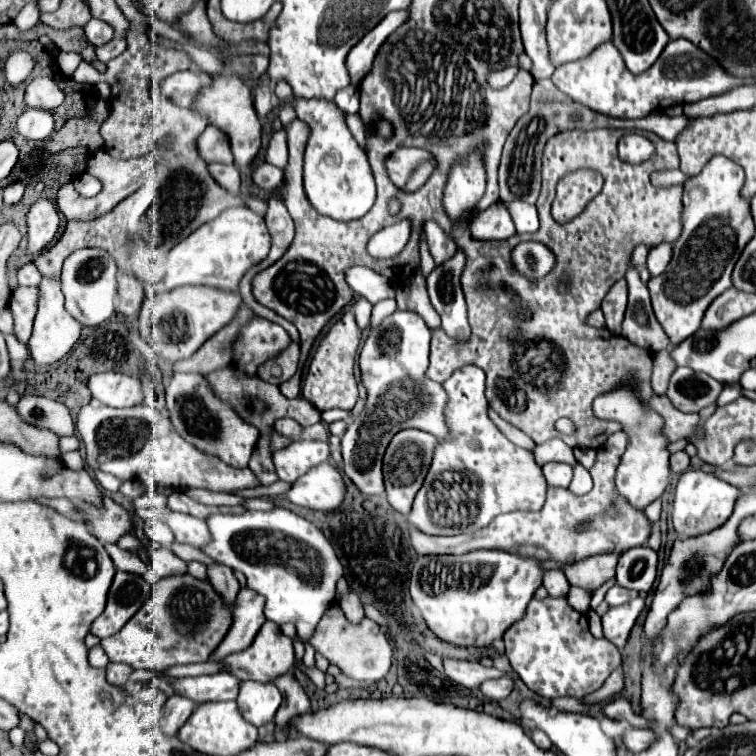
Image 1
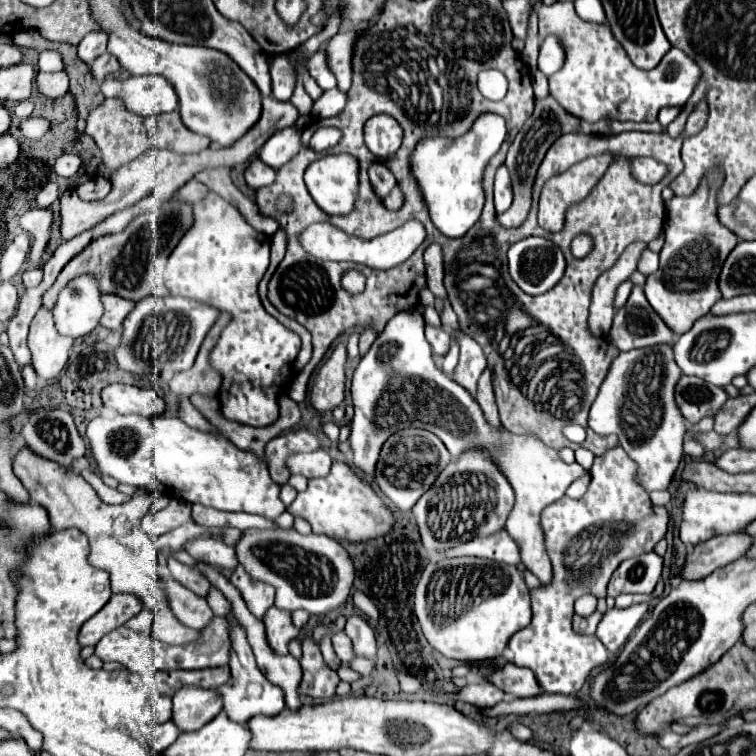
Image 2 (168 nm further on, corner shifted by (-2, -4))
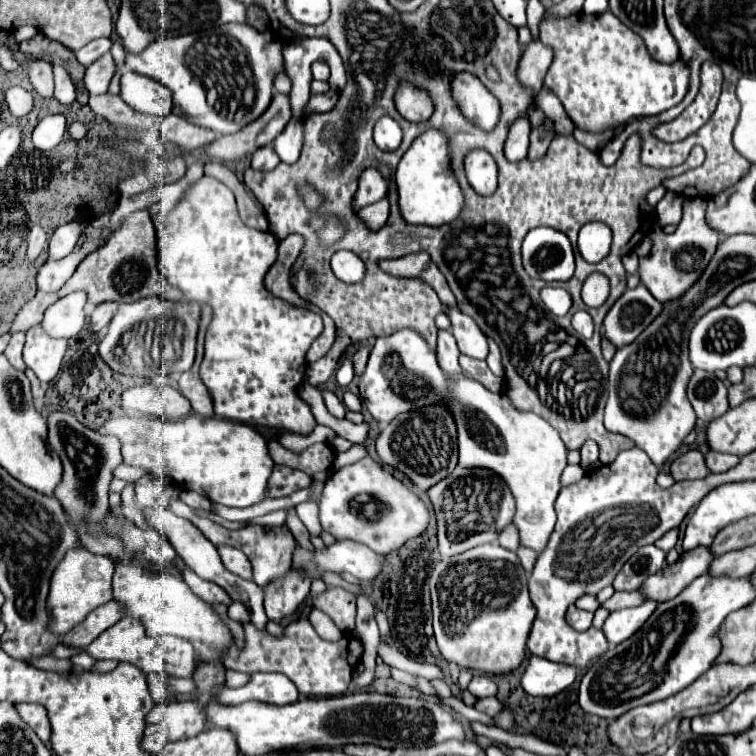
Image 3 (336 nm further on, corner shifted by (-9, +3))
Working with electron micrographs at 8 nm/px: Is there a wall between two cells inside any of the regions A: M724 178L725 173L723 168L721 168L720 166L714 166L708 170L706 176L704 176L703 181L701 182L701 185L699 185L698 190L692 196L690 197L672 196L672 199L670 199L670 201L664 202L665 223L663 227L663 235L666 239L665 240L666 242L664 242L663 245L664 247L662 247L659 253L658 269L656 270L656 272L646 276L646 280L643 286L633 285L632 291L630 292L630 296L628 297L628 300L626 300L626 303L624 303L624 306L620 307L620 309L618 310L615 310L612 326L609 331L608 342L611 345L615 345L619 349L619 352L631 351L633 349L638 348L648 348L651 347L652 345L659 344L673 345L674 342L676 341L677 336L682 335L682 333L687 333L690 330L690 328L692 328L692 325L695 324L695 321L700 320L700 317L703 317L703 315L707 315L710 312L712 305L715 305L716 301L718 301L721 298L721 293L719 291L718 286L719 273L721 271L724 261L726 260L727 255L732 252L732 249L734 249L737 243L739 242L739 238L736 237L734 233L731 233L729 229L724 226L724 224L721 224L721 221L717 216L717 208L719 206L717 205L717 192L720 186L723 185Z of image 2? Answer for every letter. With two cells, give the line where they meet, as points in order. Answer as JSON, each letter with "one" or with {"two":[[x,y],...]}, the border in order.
{"A":{"two":[[643,286],[642,289],[647,303],[676,336]]}}

